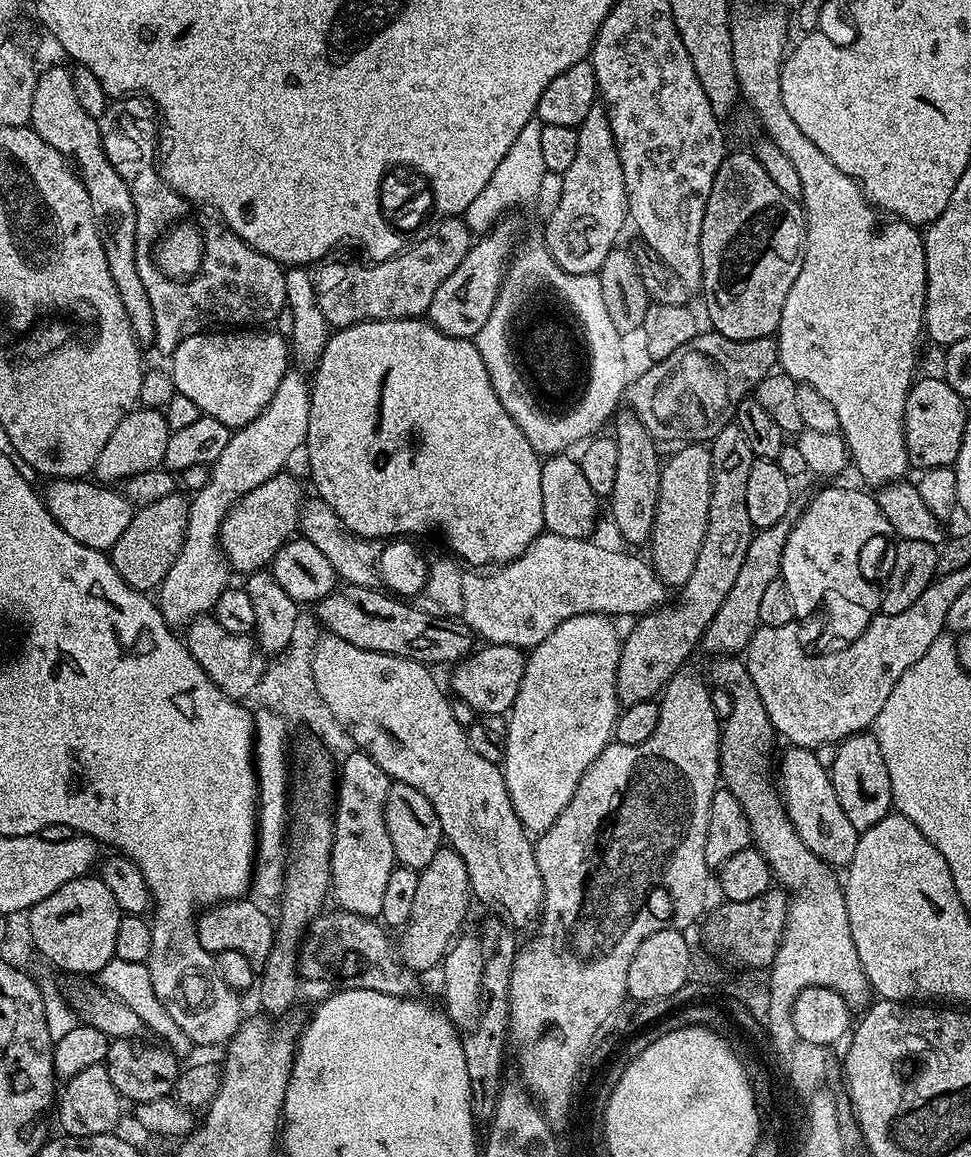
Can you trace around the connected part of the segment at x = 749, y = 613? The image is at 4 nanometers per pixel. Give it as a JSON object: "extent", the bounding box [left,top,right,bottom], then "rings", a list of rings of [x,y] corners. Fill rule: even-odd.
{"extent":[702,506,801,657],"rings":[[[793,506],[782,520],[774,522],[774,526],[759,529],[753,535],[750,546],[746,550],[746,559],[742,561],[742,570],[738,570],[738,578],[734,578],[734,586],[730,586],[730,594],[726,594],[726,602],[718,610],[718,614],[704,631],[702,648],[712,652],[713,657],[736,656],[747,649],[750,638],[761,627],[758,609],[762,602],[762,593],[770,586],[770,582],[780,579],[780,563],[782,550],[786,550],[786,538],[790,538],[790,530],[801,509]]]}

